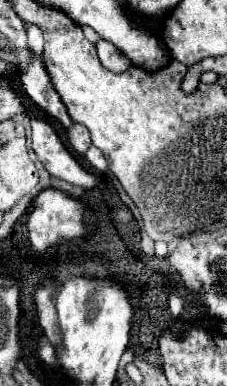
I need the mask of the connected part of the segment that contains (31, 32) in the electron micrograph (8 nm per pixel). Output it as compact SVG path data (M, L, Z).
M28 24L27 30L27 46L31 55L36 56L42 54L42 46L44 46L44 38L38 26Z

